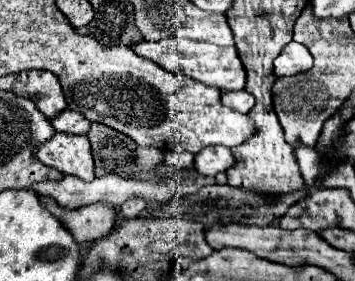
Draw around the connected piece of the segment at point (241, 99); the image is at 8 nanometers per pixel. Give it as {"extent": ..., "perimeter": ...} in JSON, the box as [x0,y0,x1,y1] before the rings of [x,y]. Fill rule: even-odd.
{"extent":[222,91,254,113],"perimeter":[[[230,91],[230,93],[222,93],[222,105],[240,113],[248,113],[254,105],[254,97],[244,91]]]}

